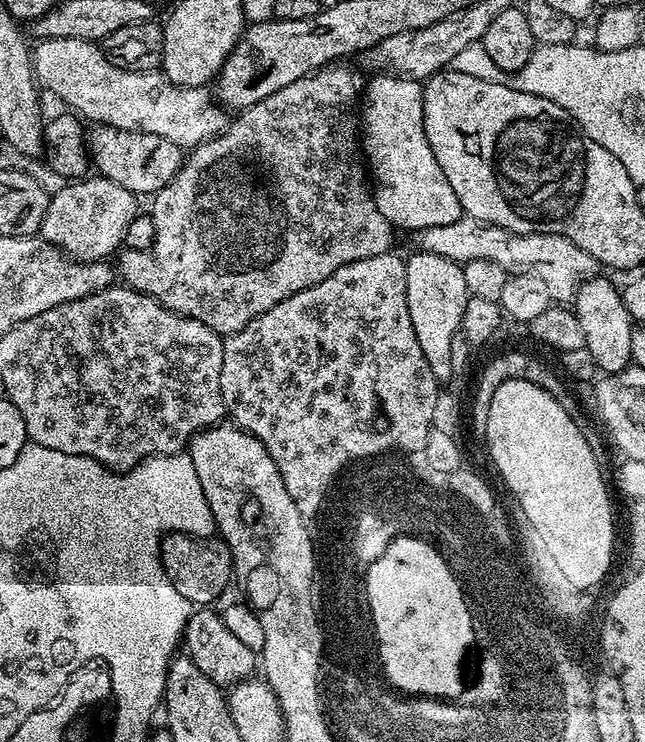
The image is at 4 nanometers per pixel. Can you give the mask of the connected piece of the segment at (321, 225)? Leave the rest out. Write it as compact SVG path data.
M348 66L322 68L311 76L298 78L298 82L290 82L290 86L282 86L282 90L270 94L270 98L262 98L262 102L243 109L237 115L240 117L237 120L235 117L219 136L191 149L176 177L151 197L150 215L156 231L151 248L146 252L124 250L119 253L121 256L118 272L119 275L120 272L124 275L123 283L135 292L145 292L147 296L153 296L171 312L194 318L225 337L242 330L246 322L254 322L254 318L266 314L266 310L278 306L278 302L330 278L330 274L334 274L334 270L342 265L389 251L393 247L394 225L382 218L382 210L378 210L373 189L370 187L366 157L362 151L362 124L358 119L358 84L356 88L355 74L344 67Z

